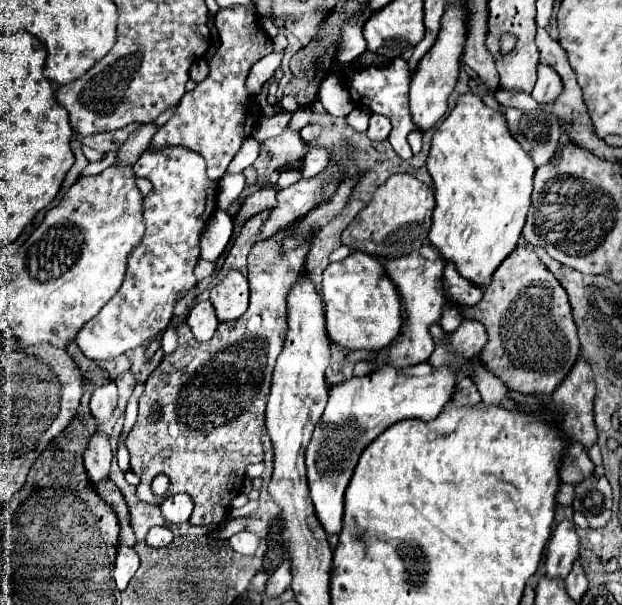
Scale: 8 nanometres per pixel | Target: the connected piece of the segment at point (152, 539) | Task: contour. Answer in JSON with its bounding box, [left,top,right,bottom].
[146,525,174,547]

